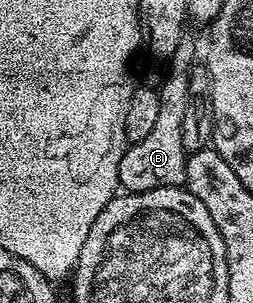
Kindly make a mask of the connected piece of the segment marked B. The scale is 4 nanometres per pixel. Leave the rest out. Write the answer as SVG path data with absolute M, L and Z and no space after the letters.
M185 38L177 46L177 50L171 55L167 77L163 85L158 85L159 105L157 106L157 119L153 121L153 131L141 138L141 142L130 145L121 158L119 167L119 182L127 192L148 192L154 188L165 188L168 186L179 186L187 178L187 157L189 153L181 146L181 118L185 118L185 102L189 102L189 78L191 70L196 63L195 44L191 38Z

